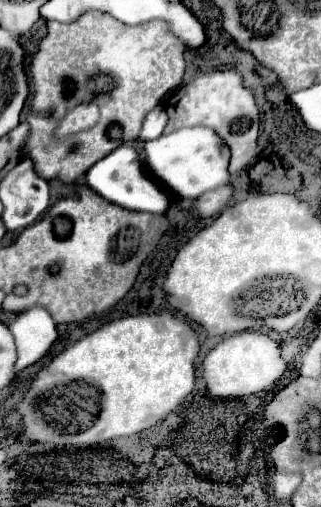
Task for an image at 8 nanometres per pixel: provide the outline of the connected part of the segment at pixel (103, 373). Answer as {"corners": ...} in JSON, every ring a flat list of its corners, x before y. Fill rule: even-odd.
{"corners":[[168,310,158,314,122,316,106,322,96,332,66,348,36,374,30,390,16,408,24,422,22,434,34,442,72,450,106,444,152,428,176,410,188,394,192,394,192,378,196,378,194,362,198,354,200,342,196,330,184,318],[66,382,90,382,90,386,98,386,98,390,102,390,102,414,98,414,98,422,94,422,90,430,82,430,82,434,62,434,58,426,50,426,50,422,38,414,42,394,46,394,46,390,54,390,54,386,66,386]]}

